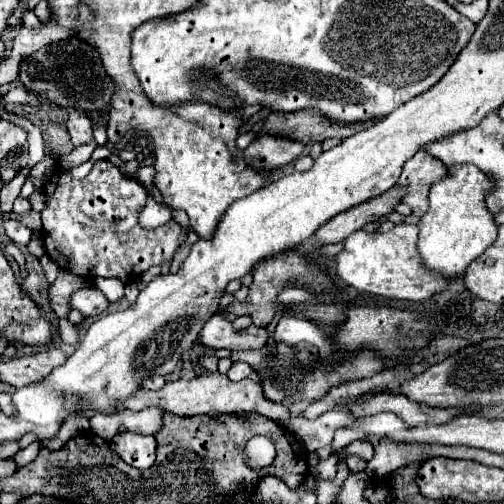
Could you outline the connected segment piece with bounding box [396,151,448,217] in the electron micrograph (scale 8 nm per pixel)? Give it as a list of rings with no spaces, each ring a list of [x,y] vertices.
[[[418,151],[402,169],[402,175],[398,179],[398,187],[406,189],[406,195],[402,197],[402,203],[406,203],[412,209],[412,215],[420,217],[424,211],[428,211],[428,193],[430,187],[444,179],[448,175],[448,169],[440,159],[428,155],[426,151]]]

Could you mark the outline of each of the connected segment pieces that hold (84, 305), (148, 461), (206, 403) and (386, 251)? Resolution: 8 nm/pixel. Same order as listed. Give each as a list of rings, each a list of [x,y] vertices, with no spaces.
[[[84,287],[70,295],[70,307],[80,311],[84,317],[98,317],[106,311],[108,299],[96,287]]]
[[[120,433],[110,443],[112,451],[116,451],[128,465],[136,469],[152,467],[156,459],[156,439],[154,435],[138,435],[138,433]]]
[[[214,371],[210,375],[200,375],[194,379],[178,379],[168,381],[160,391],[148,391],[140,389],[128,403],[124,403],[126,409],[140,411],[144,407],[158,405],[168,413],[180,415],[180,417],[192,417],[192,415],[218,415],[218,413],[264,413],[264,393],[256,379],[242,379],[242,381],[230,381],[226,375]]]
[[[400,223],[386,233],[366,233],[354,231],[346,237],[342,251],[334,257],[336,275],[350,287],[362,293],[382,295],[390,299],[408,299],[408,301],[424,301],[434,293],[442,291],[448,279],[440,279],[434,271],[428,271],[420,263],[420,255],[416,251],[416,235],[418,227]]]

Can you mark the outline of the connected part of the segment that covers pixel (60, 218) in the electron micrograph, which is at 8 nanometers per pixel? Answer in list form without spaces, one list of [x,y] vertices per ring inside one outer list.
[[[108,159],[96,161],[92,171],[84,179],[72,179],[68,171],[62,171],[58,167],[58,179],[52,193],[46,195],[46,207],[42,211],[42,239],[48,257],[66,271],[74,271],[74,275],[80,277],[116,277],[122,283],[134,283],[146,269],[152,265],[162,265],[166,259],[174,255],[174,251],[184,243],[186,233],[184,229],[168,221],[166,225],[146,231],[138,225],[138,213],[146,205],[148,193],[144,185],[130,175],[122,175],[118,167],[114,167]]]

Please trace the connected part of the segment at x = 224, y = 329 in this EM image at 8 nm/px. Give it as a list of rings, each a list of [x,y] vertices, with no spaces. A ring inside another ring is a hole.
[[[220,309],[214,317],[206,321],[206,325],[200,331],[198,343],[208,345],[212,349],[262,349],[268,343],[268,329],[248,327],[244,331],[234,331],[232,323],[226,319],[226,311]],[[266,337],[266,341],[264,341]],[[262,345],[262,347],[258,347]]]

